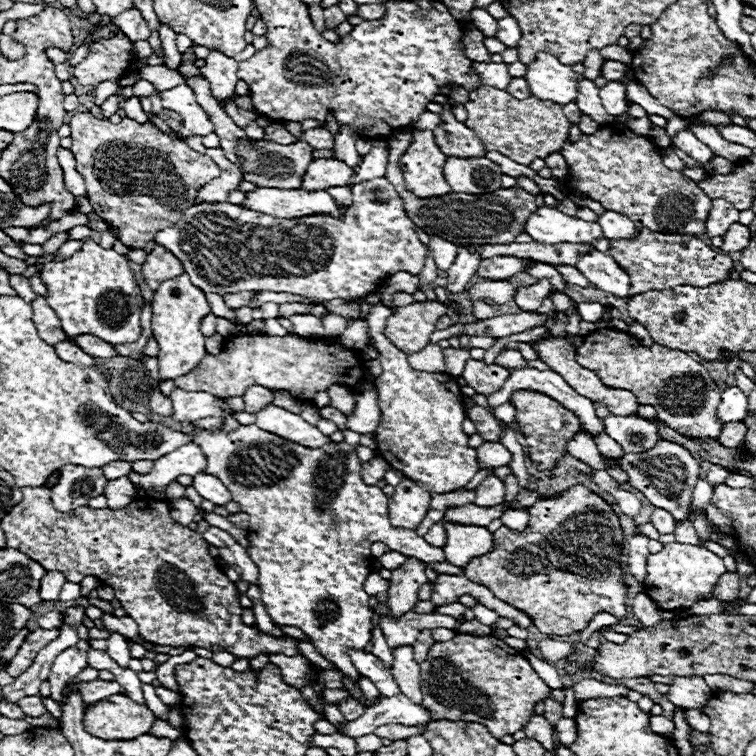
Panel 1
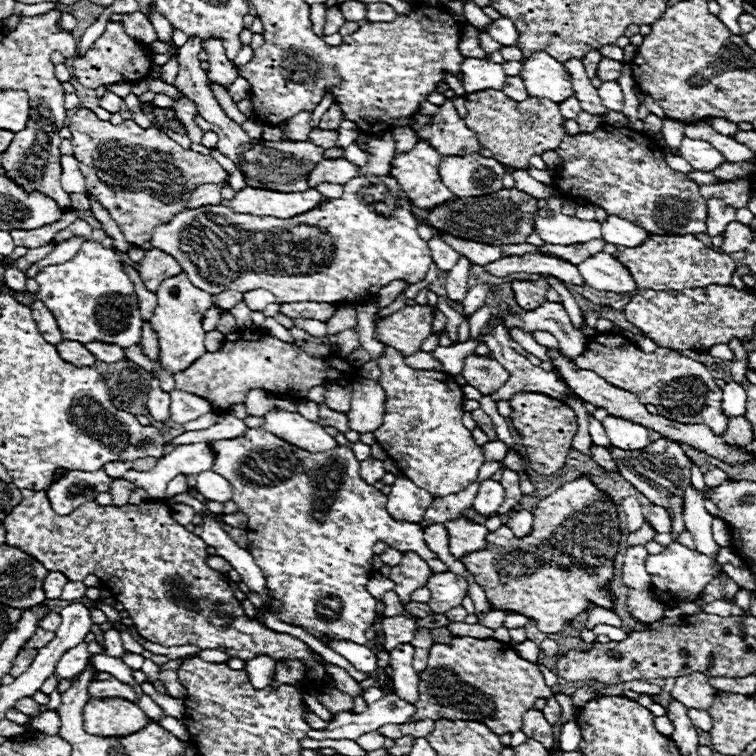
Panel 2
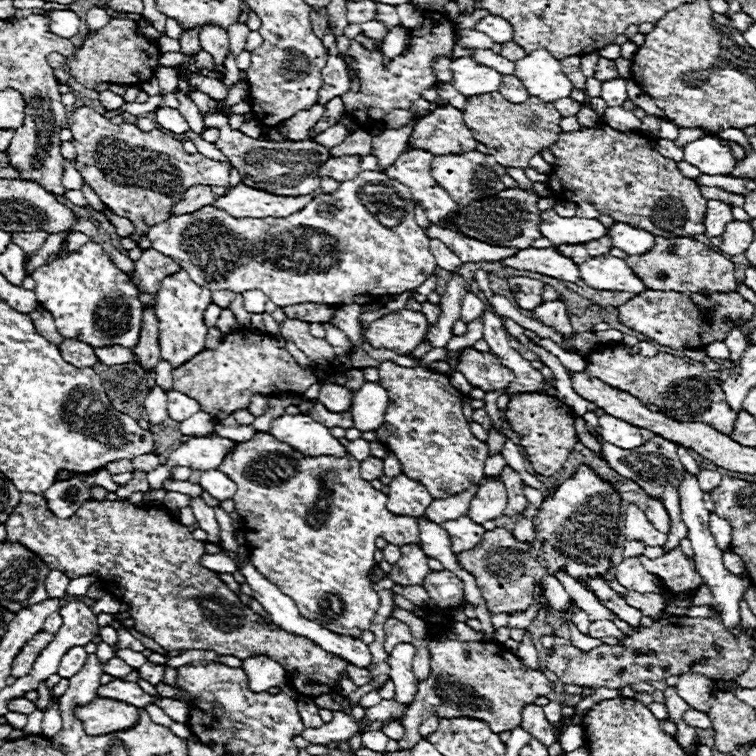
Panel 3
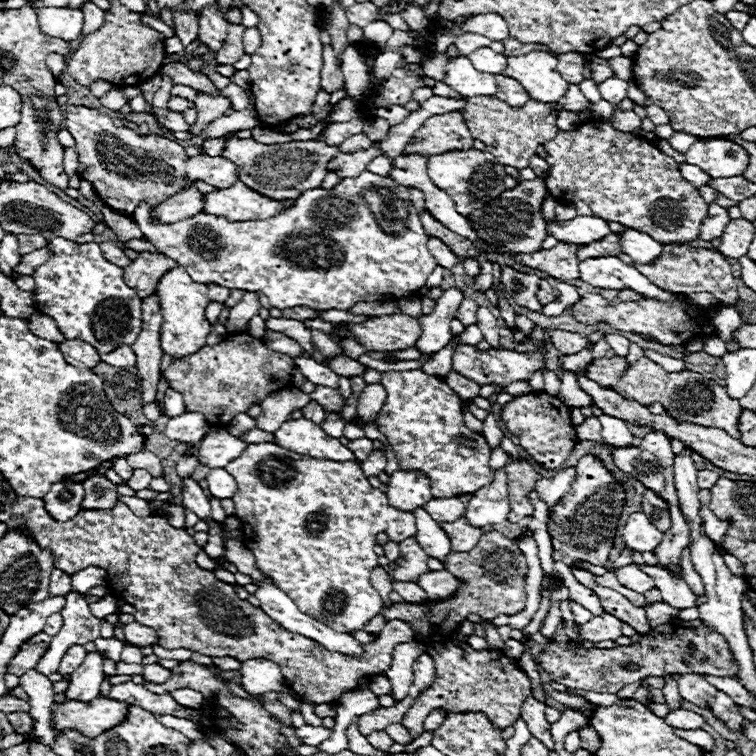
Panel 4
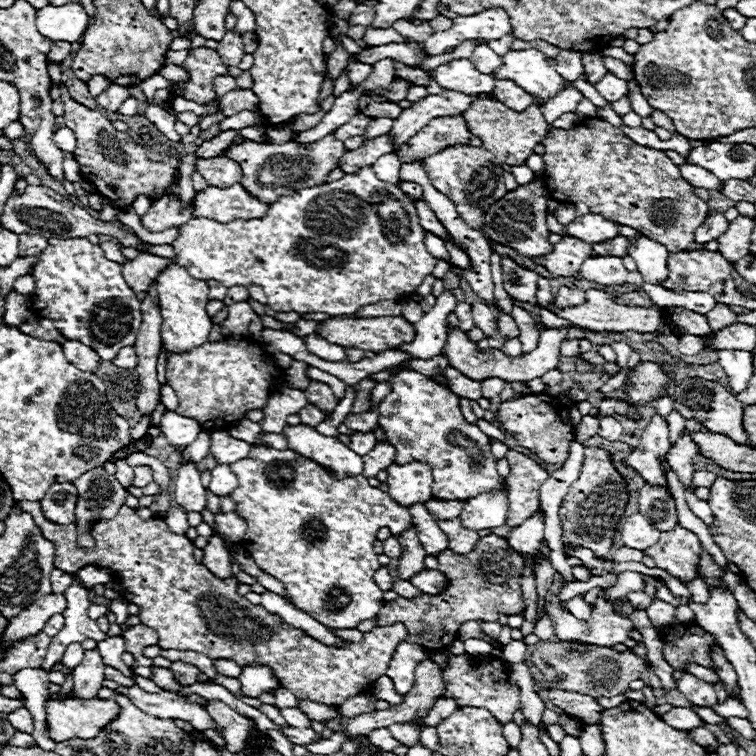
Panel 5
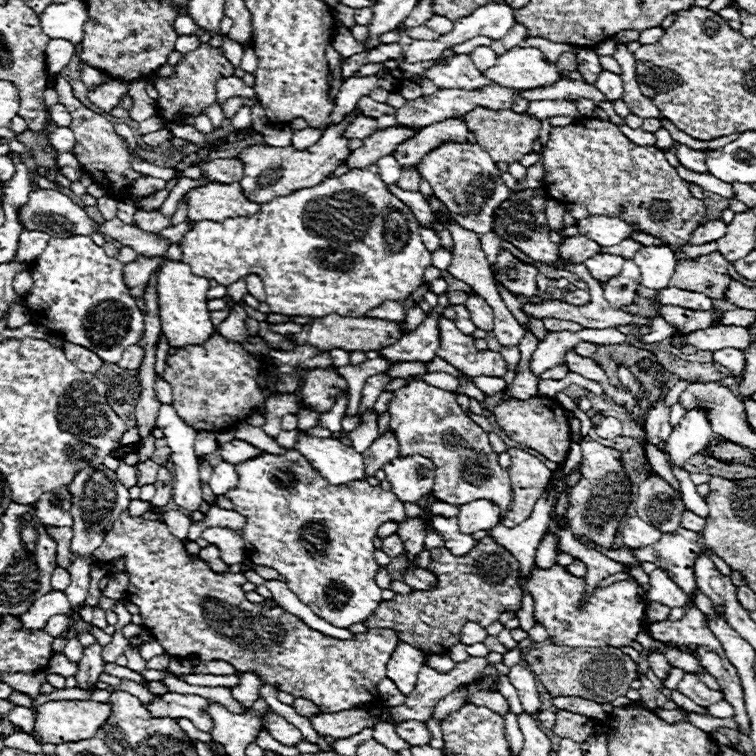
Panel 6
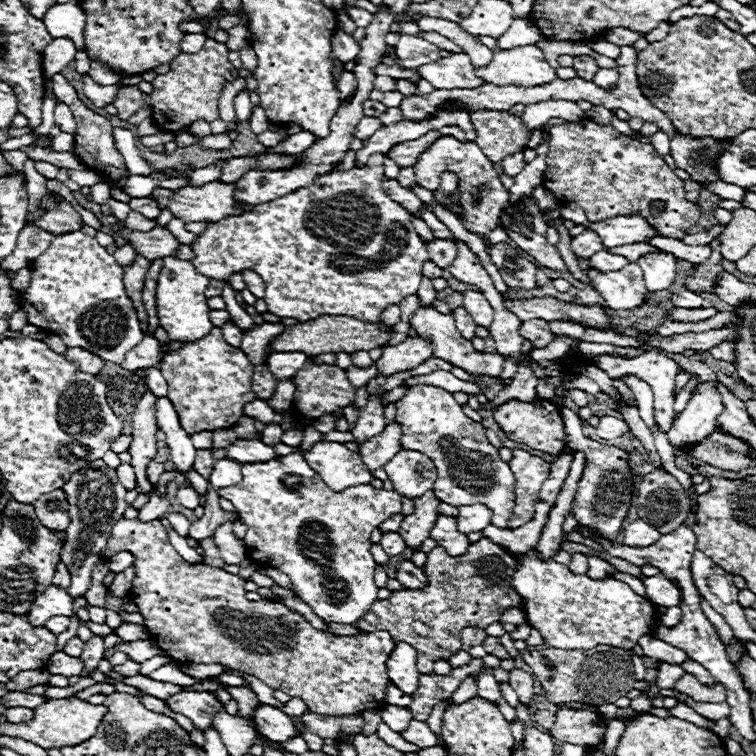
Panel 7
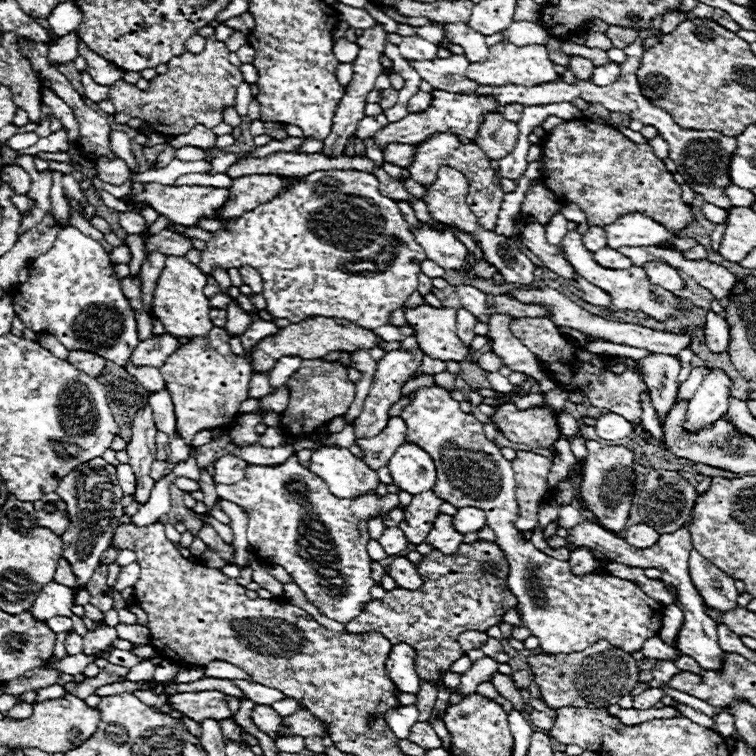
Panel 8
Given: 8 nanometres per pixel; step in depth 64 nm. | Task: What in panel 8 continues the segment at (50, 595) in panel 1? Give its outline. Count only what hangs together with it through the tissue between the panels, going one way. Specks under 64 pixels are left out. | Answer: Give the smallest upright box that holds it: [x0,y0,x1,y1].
[54,558,76,588]

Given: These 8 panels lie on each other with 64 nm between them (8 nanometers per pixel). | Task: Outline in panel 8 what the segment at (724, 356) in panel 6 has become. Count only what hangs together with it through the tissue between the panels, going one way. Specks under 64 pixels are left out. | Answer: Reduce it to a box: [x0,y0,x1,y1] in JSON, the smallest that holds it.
[706,312,730,354]

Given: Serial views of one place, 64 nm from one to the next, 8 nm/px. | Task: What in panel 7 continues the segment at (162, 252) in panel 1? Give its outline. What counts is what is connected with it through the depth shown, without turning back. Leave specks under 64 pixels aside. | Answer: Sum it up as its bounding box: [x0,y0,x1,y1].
[124,256,150,332]

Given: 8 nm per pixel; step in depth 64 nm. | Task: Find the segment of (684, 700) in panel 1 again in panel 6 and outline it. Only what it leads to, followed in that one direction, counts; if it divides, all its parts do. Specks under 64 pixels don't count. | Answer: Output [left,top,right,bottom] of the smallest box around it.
[678,674,724,706]

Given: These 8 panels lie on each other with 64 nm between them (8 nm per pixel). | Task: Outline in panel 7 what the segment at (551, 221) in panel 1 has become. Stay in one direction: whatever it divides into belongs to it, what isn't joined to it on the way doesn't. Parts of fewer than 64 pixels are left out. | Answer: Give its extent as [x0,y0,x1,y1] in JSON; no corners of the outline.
[586,216,658,248]

